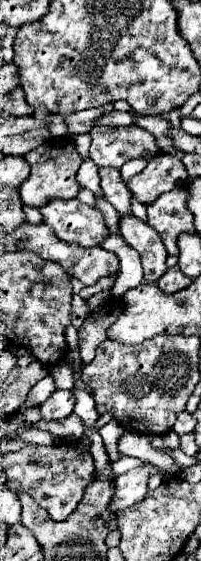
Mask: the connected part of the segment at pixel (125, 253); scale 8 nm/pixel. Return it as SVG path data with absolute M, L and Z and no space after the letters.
M109 235L103 243L101 243L103 249L115 253L119 257L119 263L121 263L121 269L115 277L115 285L111 289L111 295L115 299L123 297L125 291L137 287L141 281L143 281L143 269L141 269L141 261L139 261L139 255L137 251L125 243L125 239L121 235Z

